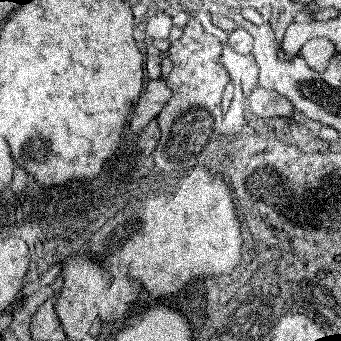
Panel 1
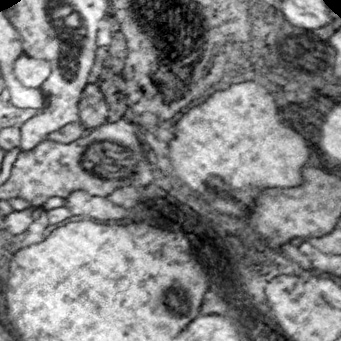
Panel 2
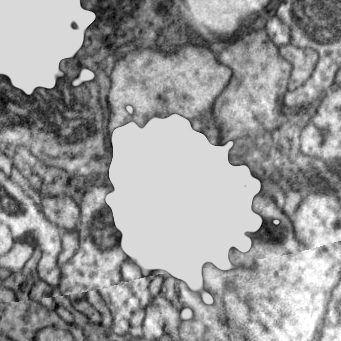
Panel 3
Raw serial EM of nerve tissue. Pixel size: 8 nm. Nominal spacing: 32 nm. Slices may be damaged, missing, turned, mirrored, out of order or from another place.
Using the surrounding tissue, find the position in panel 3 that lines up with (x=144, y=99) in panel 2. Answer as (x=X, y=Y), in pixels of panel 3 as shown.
(x=78, y=158)

